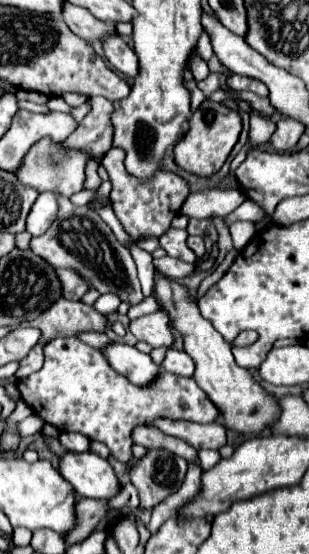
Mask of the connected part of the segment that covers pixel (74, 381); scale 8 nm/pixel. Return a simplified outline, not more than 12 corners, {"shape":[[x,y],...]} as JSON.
{"shape":[[54,338],[22,400],[132,462],[156,418],[216,422],[194,378],[136,386],[78,338]]}

